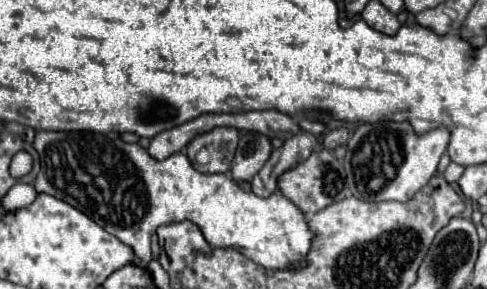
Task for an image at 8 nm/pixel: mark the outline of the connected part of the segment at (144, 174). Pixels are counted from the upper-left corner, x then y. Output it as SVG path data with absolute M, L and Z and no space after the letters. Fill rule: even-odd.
M37 131L33 141L35 151L41 159L41 171L33 183L39 193L53 195L75 209L83 211L97 225L101 225L107 233L115 235L129 247L133 247L141 265L149 265L151 261L151 235L161 225L171 225L179 221L195 223L205 241L213 249L237 249L251 261L267 267L267 269L283 269L297 267L305 263L305 255L311 247L311 231L305 223L303 213L279 191L267 199L257 197L255 193L243 191L239 183L235 183L227 175L203 175L199 173L187 159L185 153L175 153L163 161L153 159L147 149L139 143L125 143L121 139L107 139L99 133L89 131Z

